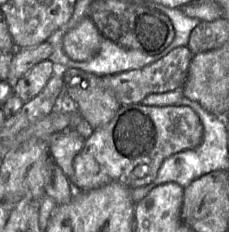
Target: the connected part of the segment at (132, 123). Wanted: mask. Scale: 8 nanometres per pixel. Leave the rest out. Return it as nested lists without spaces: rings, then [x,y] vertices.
[[[121,105],[107,124],[89,131],[82,150],[73,161],[73,188],[84,192],[111,182],[119,182],[130,189],[148,185],[154,181],[166,158],[194,149],[202,140],[203,125],[188,106]]]

